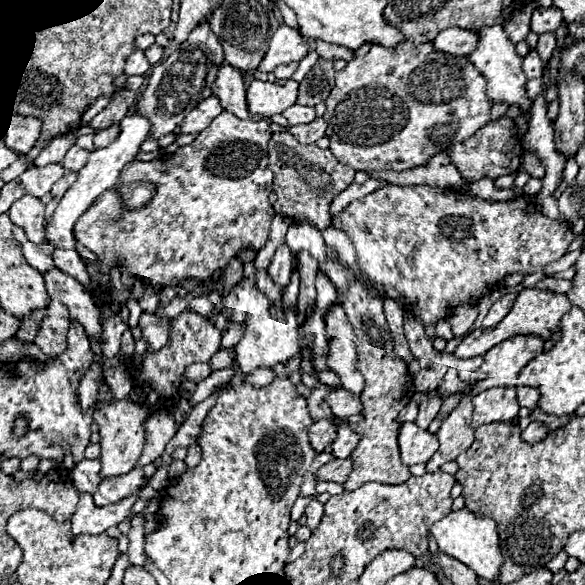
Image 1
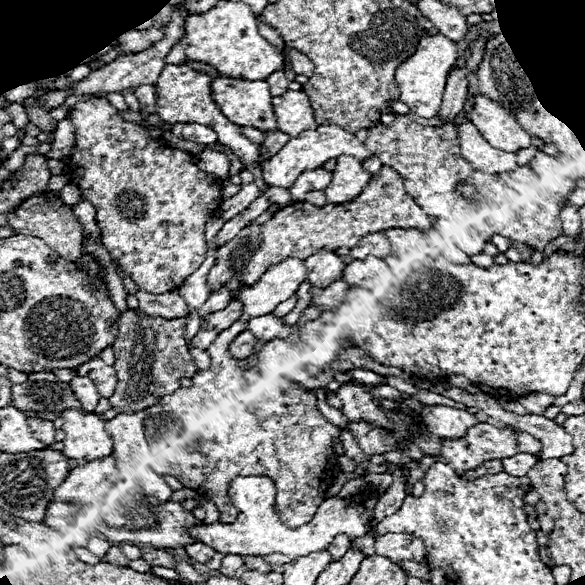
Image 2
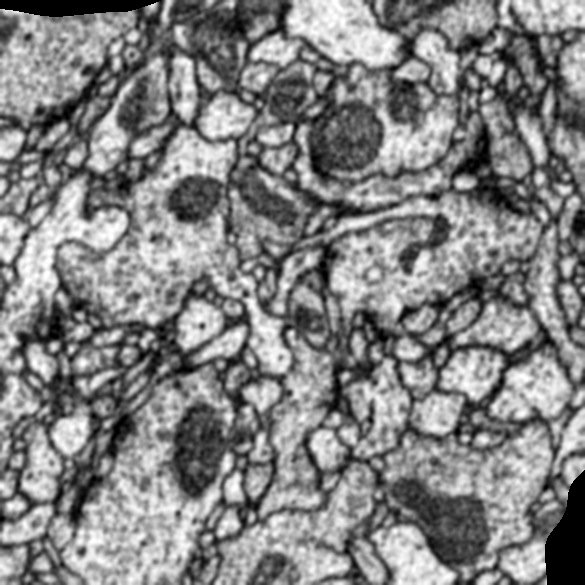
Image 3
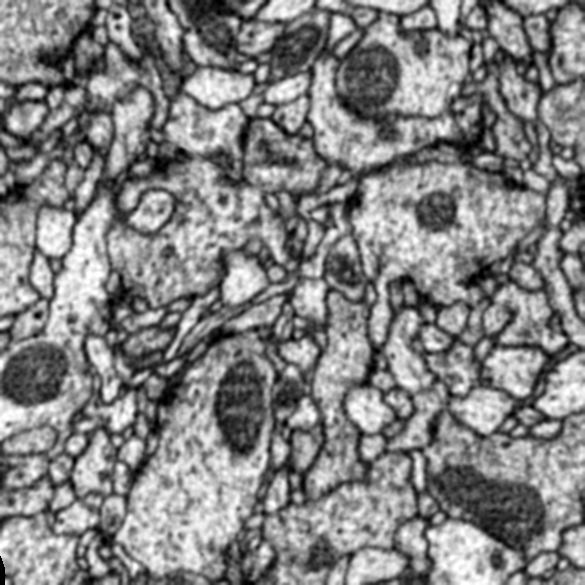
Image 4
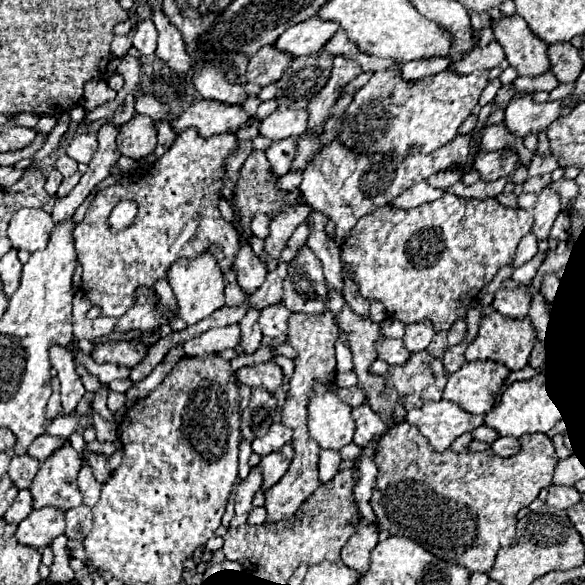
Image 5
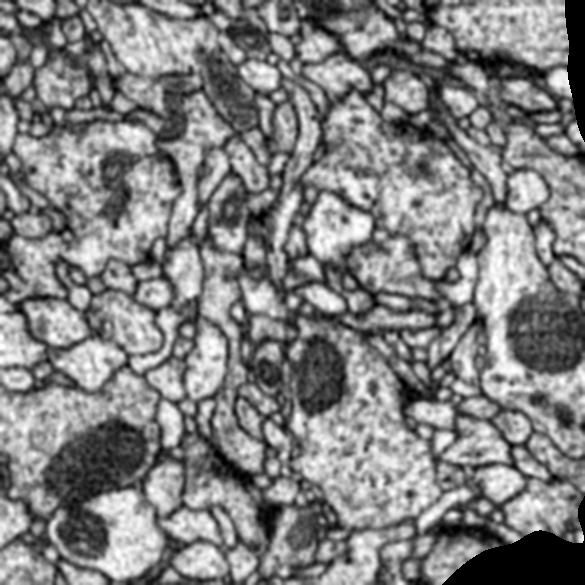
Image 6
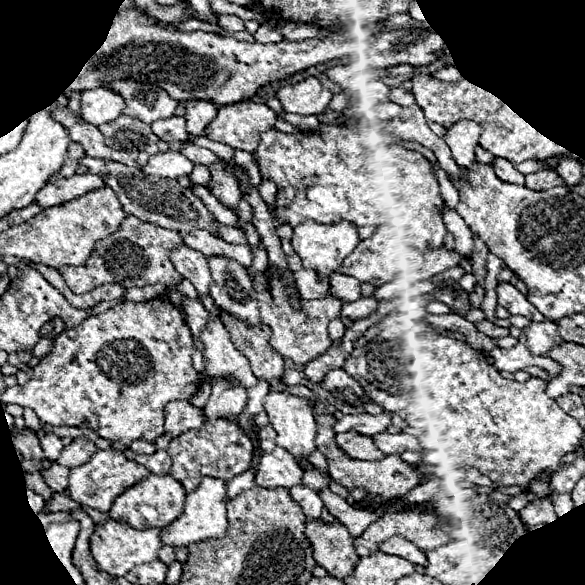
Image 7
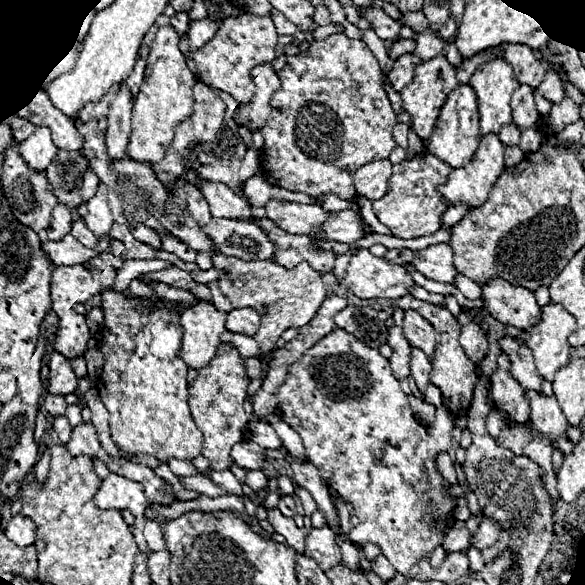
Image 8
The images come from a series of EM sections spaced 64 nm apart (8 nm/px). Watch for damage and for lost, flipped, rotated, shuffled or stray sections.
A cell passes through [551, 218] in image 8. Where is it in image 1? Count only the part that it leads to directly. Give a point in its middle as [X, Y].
[539, 495]

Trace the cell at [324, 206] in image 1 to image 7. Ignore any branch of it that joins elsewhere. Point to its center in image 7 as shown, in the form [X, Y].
[223, 185]

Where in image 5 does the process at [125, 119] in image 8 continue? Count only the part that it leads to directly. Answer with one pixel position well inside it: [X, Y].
[417, 70]

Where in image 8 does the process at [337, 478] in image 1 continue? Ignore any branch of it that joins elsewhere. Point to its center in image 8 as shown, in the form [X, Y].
[420, 332]

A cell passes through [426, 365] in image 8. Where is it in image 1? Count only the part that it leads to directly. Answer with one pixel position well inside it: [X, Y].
[313, 511]

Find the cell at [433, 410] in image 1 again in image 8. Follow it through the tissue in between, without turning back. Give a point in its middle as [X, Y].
[435, 262]

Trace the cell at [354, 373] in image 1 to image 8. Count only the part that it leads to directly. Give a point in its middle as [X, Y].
[145, 386]

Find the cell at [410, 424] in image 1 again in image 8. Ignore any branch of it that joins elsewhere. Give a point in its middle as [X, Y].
[370, 277]

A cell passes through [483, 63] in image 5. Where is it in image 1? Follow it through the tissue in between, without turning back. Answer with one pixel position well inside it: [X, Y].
[546, 20]

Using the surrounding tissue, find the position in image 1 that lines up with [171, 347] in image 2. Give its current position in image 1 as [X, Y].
[304, 198]

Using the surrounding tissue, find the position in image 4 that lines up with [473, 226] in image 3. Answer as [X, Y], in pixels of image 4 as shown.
[479, 206]

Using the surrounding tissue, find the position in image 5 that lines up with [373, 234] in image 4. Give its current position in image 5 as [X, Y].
[364, 272]

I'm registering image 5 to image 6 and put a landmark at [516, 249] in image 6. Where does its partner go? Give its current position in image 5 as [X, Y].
[35, 290]

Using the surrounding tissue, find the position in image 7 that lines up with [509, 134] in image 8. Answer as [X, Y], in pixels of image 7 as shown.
[165, 559]

